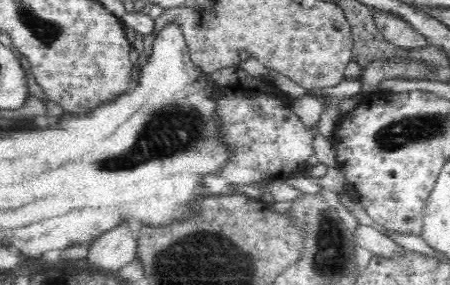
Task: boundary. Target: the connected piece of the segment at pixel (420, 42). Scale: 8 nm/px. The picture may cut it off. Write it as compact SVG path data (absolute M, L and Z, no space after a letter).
M378 10L374 11L373 17L378 30L388 42L403 49L418 49L428 45L426 37L420 35L410 24L404 23L403 20L383 14L382 11Z

